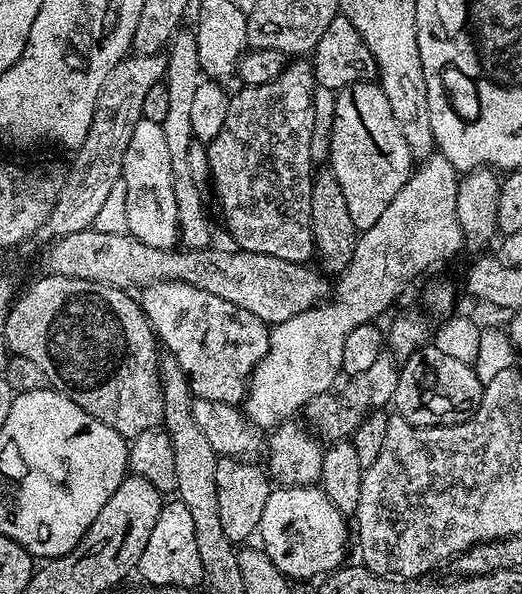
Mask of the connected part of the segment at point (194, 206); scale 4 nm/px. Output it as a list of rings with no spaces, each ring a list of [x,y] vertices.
[[[178,29],[171,36],[165,48],[166,74],[164,82],[168,89],[168,113],[161,123],[168,144],[168,157],[172,164],[172,189],[176,195],[176,217],[178,218],[178,237],[181,246],[186,249],[206,249],[210,243],[210,219],[206,216],[206,207],[202,204],[200,185],[195,182],[188,166],[188,145],[195,142],[191,126],[191,104],[196,87],[204,76],[200,65],[200,53],[196,53],[194,31]]]

